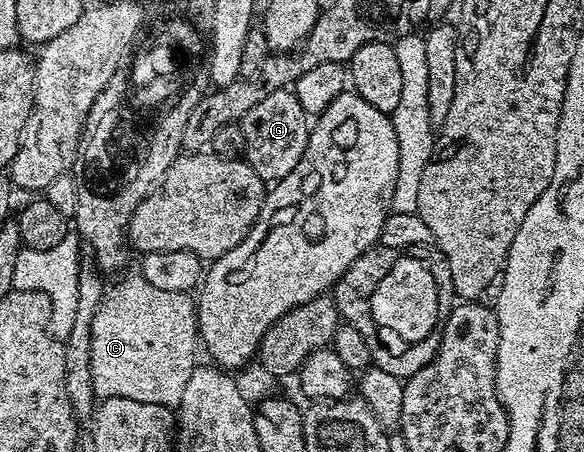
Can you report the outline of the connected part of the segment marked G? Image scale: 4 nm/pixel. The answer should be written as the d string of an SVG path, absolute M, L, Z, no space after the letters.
M293 89L277 90L265 96L264 100L244 113L240 125L246 141L244 160L254 169L256 176L262 178L263 183L277 182L279 178L288 176L296 164L300 164L310 139L311 123Z

